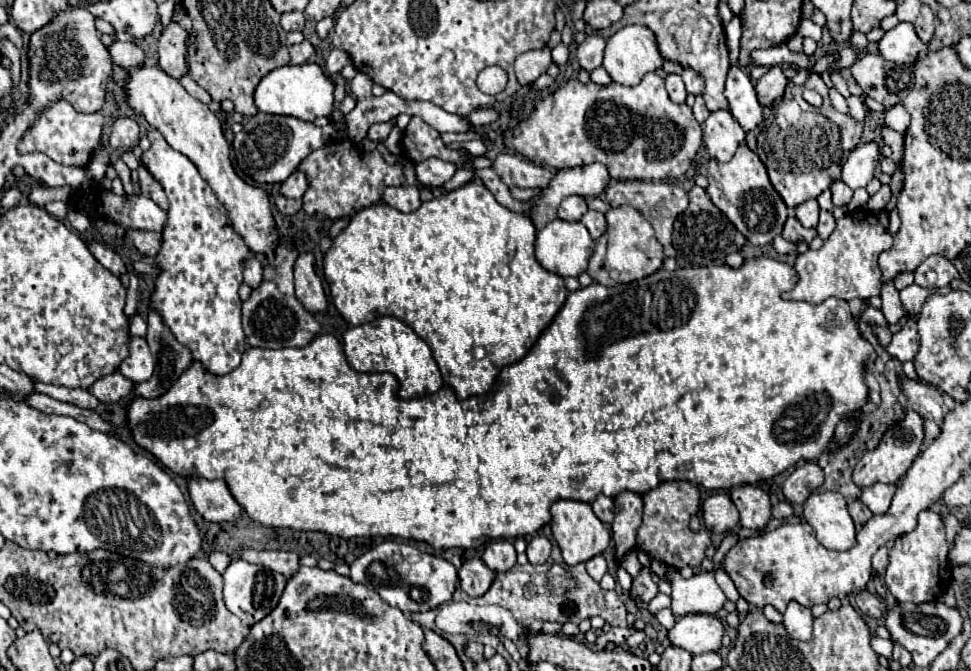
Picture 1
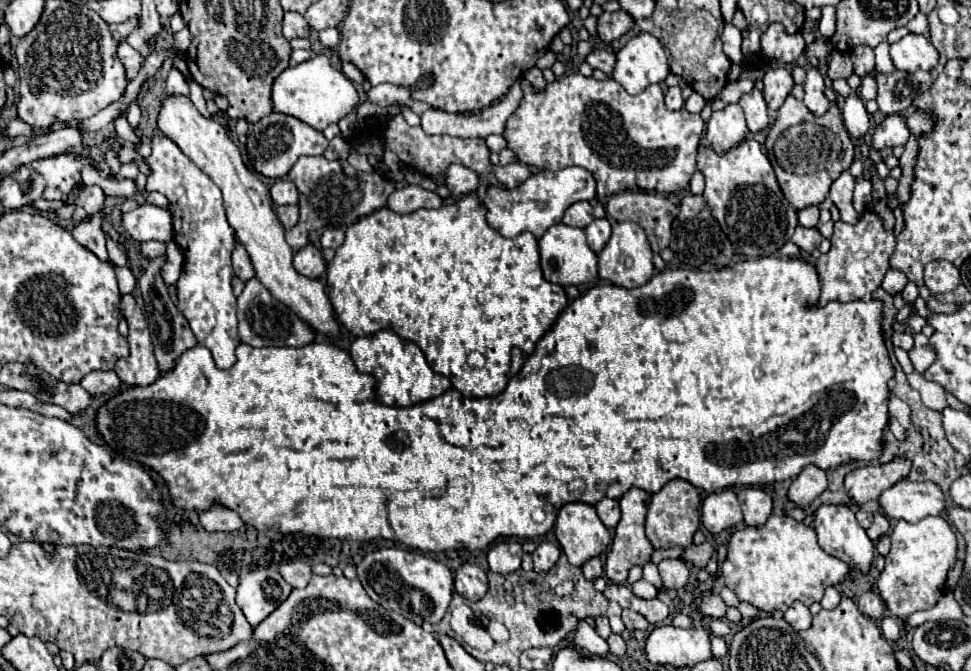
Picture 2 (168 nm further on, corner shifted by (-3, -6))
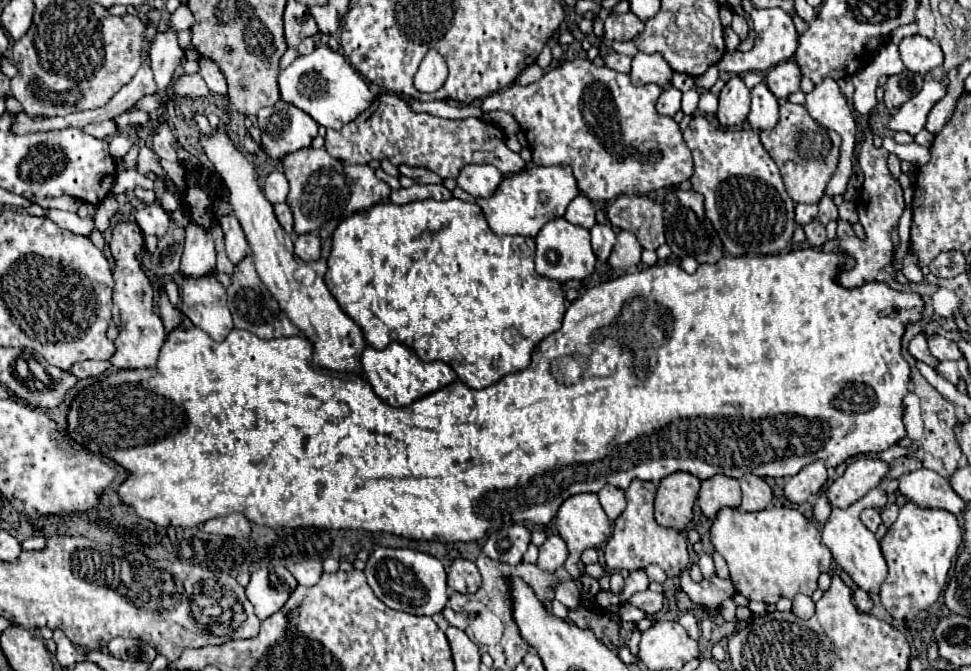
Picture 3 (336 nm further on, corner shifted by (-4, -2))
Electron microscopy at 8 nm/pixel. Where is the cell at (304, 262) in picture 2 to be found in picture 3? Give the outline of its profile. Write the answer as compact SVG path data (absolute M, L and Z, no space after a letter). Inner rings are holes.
M316 233L298 235L296 241L294 241L294 251L304 261L320 259L320 237Z

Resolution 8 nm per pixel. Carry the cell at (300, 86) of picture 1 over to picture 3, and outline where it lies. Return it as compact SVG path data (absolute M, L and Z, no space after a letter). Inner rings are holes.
M318 47L310 55L298 55L278 77L280 95L286 103L296 105L308 113L318 125L332 127L336 131L342 125L354 121L366 107L370 107L374 93L370 91L366 79L350 65L350 61L332 51L330 47Z

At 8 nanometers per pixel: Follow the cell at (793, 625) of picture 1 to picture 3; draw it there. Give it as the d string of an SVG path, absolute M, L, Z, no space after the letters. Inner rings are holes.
M796 595L792 599L792 613L802 619L810 619L814 615L814 601L808 595Z

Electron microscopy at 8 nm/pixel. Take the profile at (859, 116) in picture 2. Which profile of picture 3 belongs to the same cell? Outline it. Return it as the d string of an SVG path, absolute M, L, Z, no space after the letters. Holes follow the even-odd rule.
M864 131L864 143L858 153L858 165L864 173L864 181L858 197L856 209L860 215L860 223L866 231L866 239L858 239L850 227L850 223L838 221L838 237L840 237L840 251L850 253L856 259L854 269L842 271L838 275L840 285L844 287L860 287L866 281L874 281L876 273L884 269L892 261L892 229L896 229L898 219L904 211L904 197L898 179L888 171L888 151L884 147L874 147L870 131Z

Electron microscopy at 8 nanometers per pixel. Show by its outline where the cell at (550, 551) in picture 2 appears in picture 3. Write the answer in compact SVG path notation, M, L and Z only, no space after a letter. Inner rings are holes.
M552 535L546 539L546 543L540 547L540 555L538 555L538 567L542 571L554 573L558 567L564 565L568 557L568 547L564 543L564 539L560 535Z

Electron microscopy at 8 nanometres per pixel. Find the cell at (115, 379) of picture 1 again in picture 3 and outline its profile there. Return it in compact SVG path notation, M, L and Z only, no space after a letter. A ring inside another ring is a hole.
M88 359L88 361L82 361L82 363L74 363L70 367L70 371L78 377L78 379L88 379L88 377L98 377L102 375L104 371L108 371L112 365L110 361L94 361L94 359Z

